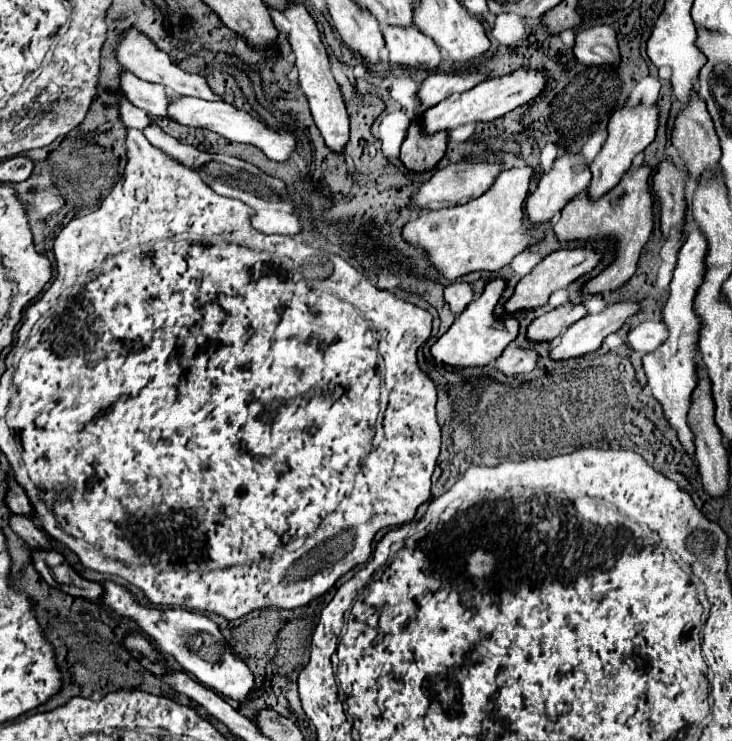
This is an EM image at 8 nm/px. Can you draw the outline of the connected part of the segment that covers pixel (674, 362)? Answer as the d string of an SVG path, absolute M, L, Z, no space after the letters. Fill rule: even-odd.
M695 226L685 244L679 250L677 268L673 272L671 280L671 294L667 300L667 306L663 308L663 320L669 328L669 338L651 354L643 358L643 368L647 374L647 388L651 396L661 404L665 420L671 424L671 428L677 432L679 442L683 444L685 452L695 460L695 434L691 430L691 424L687 422L687 414L691 408L691 396L697 388L697 372L699 372L699 330L701 330L701 318L695 314L695 296L699 286L703 284L705 276L705 256L707 256L707 240L703 238L703 232Z

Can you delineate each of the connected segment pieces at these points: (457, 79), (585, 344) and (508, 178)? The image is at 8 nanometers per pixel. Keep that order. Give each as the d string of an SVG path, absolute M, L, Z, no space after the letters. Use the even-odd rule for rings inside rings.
M433 72L419 88L419 102L425 108L431 108L439 104L441 100L449 98L455 92L465 92L479 82L483 82L489 74L483 72L465 72L465 74L453 74L453 72Z
M617 302L607 306L599 314L589 314L581 318L573 326L569 326L565 334L559 336L557 344L553 344L551 358L565 360L595 352L605 336L617 332L637 312L641 312L639 302Z
M515 166L505 170L497 182L479 198L453 208L431 210L411 220L403 228L403 238L427 250L431 264L447 278L457 280L475 270L497 272L509 266L511 260L531 248L535 242L545 238L539 226L525 226L523 222L523 200L529 192L533 168Z

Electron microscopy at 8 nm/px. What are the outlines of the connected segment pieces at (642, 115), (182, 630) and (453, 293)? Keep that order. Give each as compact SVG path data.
M625 104L623 108L619 108L617 112L613 112L611 120L609 120L609 136L601 148L601 152L595 156L595 160L591 162L591 186L589 186L589 196L591 198L599 198L603 192L609 192L613 186L619 184L621 176L631 168L633 158L645 150L653 140L655 140L655 132L659 126L659 108L657 104Z
M105 582L105 604L115 610L117 614L135 620L143 632L147 636L151 636L159 650L165 654L175 656L175 660L181 664L181 668L189 674L193 674L197 678L197 682L201 682L203 686L223 694L225 698L231 698L235 702L247 702L249 696L253 694L255 688L255 676L251 672L251 668L245 664L245 660L241 660L239 656L235 656L231 644L225 642L223 634L219 632L217 624L213 620L209 620L203 614L197 612L189 612L183 608L169 608L169 610L157 610L157 608L143 608L139 606L133 596L113 584L113 582Z
M451 282L445 288L445 300L455 314L461 314L465 306L473 300L473 288L467 282Z

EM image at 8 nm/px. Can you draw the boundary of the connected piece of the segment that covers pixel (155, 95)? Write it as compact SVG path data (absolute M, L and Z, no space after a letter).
M123 72L121 90L129 98L131 104L145 110L149 116L169 118L167 106L169 106L171 98L167 96L167 92L161 84L151 84L151 82L139 80L137 76L133 76L133 72Z

